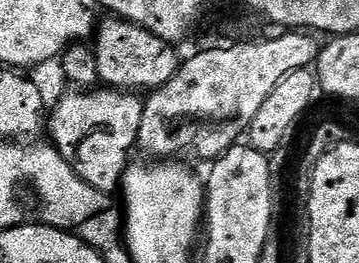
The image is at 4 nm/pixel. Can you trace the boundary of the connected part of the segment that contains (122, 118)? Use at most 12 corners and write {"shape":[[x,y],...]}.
{"shape":[[70,92],[49,141],[102,194],[119,189],[143,99]]}

